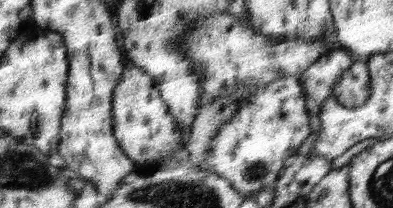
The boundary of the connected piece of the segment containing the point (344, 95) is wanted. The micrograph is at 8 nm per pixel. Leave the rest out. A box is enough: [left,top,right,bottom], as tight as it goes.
[333,58,372,108]

